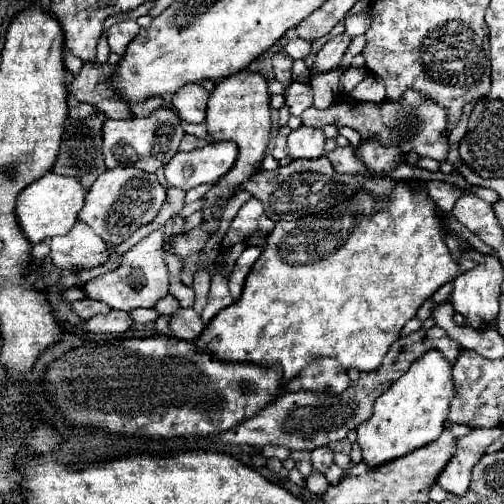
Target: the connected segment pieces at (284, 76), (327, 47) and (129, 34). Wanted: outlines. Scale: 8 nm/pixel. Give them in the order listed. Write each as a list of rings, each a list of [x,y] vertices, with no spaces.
[[[279,49],[275,55],[273,55],[273,75],[275,79],[283,85],[283,87],[289,87],[291,85],[291,67],[293,67],[293,57],[287,55],[285,49]]]
[[[341,33],[341,35],[329,39],[317,53],[313,75],[315,73],[325,73],[325,71],[331,71],[333,67],[337,67],[341,57],[343,57],[343,53],[349,47],[349,43],[351,43],[351,37],[347,33]]]
[[[121,21],[107,29],[107,43],[113,53],[123,55],[131,39],[137,37],[137,33],[139,33],[139,25],[135,21]]]

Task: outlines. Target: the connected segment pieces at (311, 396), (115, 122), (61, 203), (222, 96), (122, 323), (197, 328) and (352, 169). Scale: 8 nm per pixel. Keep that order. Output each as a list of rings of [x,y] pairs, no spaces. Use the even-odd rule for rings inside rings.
[[[421,327],[423,331],[413,331],[405,337],[399,337],[397,343],[387,351],[381,367],[375,371],[363,371],[357,381],[351,381],[349,387],[341,395],[329,395],[327,391],[297,391],[297,393],[283,393],[273,405],[265,407],[261,413],[257,413],[253,419],[247,419],[239,423],[235,429],[221,433],[217,439],[221,443],[233,443],[233,445],[253,445],[253,447],[265,447],[269,445],[285,445],[289,449],[309,449],[331,445],[337,441],[343,441],[351,429],[357,429],[361,423],[365,423],[373,415],[373,403],[375,399],[387,391],[393,381],[397,381],[401,375],[405,375],[421,355],[425,355],[431,349],[437,349],[451,365],[461,355],[461,345],[451,339],[441,327]]]
[[[171,107],[155,109],[147,117],[131,119],[107,119],[103,135],[103,157],[107,169],[115,167],[137,167],[147,173],[155,173],[159,167],[167,165],[169,159],[177,153],[177,147],[183,139],[181,119]]]
[[[53,171],[45,173],[41,179],[25,187],[17,199],[17,219],[21,231],[31,243],[39,243],[47,237],[69,233],[77,221],[79,209],[83,207],[83,199],[85,199],[85,189],[79,179],[63,177]]]
[[[245,67],[243,71],[225,77],[215,85],[215,89],[209,93],[207,103],[207,129],[211,141],[235,141],[239,147],[239,157],[233,169],[205,195],[207,201],[215,203],[217,199],[229,199],[237,191],[237,183],[245,179],[245,173],[257,171],[261,167],[261,159],[265,155],[265,149],[269,145],[269,133],[271,133],[271,117],[269,117],[269,91],[267,91],[267,79],[259,71],[251,71]]]
[[[109,311],[107,315],[95,315],[91,317],[85,327],[91,333],[125,333],[133,325],[133,319],[129,313],[121,311]]]
[[[189,307],[189,309],[177,309],[175,315],[171,315],[171,329],[173,335],[185,341],[195,341],[197,335],[203,333],[201,317]]]
[[[347,145],[347,147],[337,147],[335,151],[327,153],[333,169],[337,173],[343,173],[343,175],[363,175],[363,177],[371,177],[371,173],[367,171],[365,163],[361,163],[361,159],[353,153],[353,147]]]

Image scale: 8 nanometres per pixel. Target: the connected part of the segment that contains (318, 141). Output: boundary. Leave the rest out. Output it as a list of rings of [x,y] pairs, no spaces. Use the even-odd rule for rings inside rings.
[[[301,125],[299,129],[289,133],[287,145],[293,159],[317,159],[319,155],[323,155],[325,133],[323,129]]]

